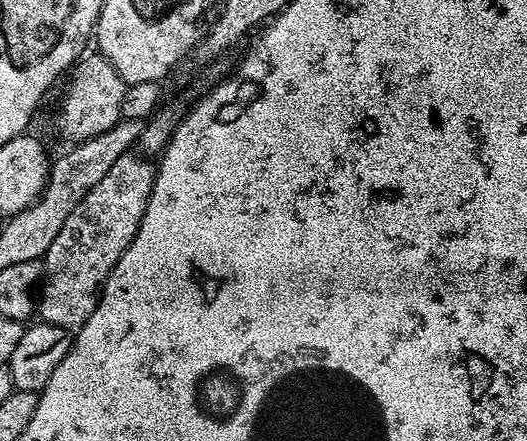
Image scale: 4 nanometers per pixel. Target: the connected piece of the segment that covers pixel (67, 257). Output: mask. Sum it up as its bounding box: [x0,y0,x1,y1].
[36,153,155,329]

